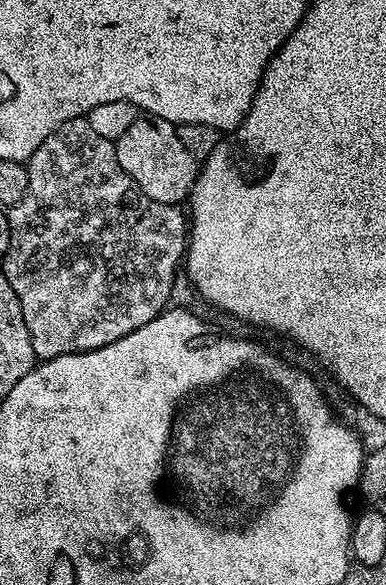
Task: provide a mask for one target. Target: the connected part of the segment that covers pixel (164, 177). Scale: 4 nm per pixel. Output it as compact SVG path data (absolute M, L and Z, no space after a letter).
M141 114L122 133L122 137L114 140L118 153L118 165L154 201L183 204L191 196L192 185L198 174L198 160L190 157L190 152L178 141L177 124L166 121L162 117Z

